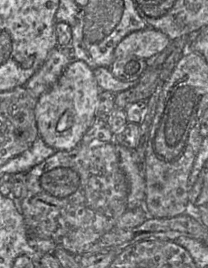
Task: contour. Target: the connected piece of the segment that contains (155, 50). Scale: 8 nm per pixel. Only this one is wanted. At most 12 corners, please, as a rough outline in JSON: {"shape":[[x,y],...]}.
{"shape":[[148,27],[125,36],[115,59],[134,55],[145,60],[171,43]]}

